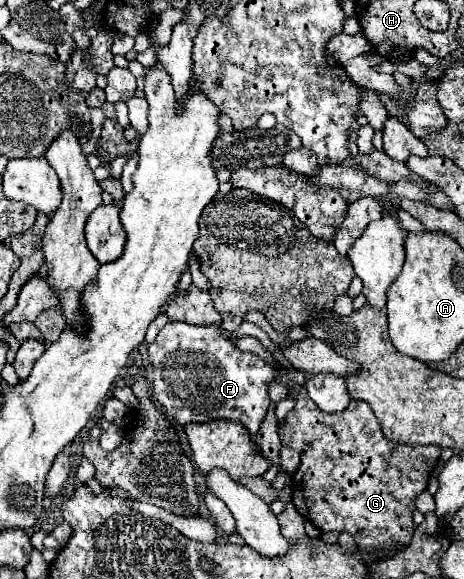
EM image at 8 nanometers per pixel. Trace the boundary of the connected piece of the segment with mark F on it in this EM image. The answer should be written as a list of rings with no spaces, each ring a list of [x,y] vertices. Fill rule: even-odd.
[[[168,323],[148,347],[148,359],[152,363],[152,399],[162,407],[162,413],[182,425],[186,423],[210,423],[216,419],[232,419],[246,427],[250,435],[260,431],[260,425],[270,407],[268,385],[274,379],[276,365],[260,359],[252,353],[242,353],[236,345],[222,335],[220,325],[190,325]]]

